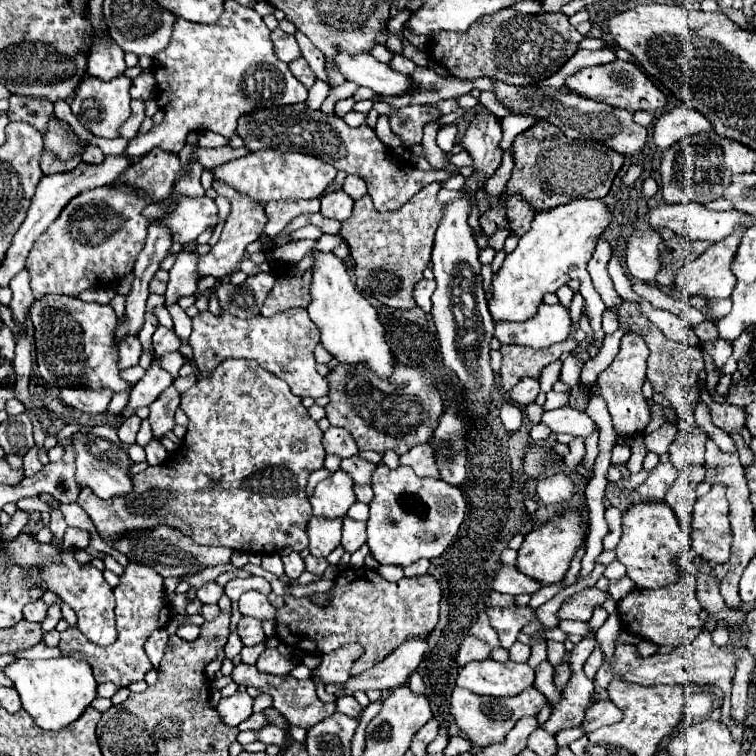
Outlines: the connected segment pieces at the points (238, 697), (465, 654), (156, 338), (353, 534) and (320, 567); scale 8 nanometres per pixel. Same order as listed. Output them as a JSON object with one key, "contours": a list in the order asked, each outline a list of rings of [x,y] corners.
{"contours":[[[[237,691],[235,695],[221,699],[217,711],[225,725],[239,725],[251,717],[251,707],[253,707],[253,699],[245,691]]],[[[469,635],[469,637],[461,643],[461,649],[459,649],[459,653],[457,653],[457,663],[463,667],[463,665],[467,665],[469,661],[483,661],[483,659],[489,657],[489,653],[491,653],[491,647],[489,647],[485,641],[481,641],[481,639],[475,637],[475,635]]],[[[159,325],[157,331],[153,333],[153,349],[155,355],[167,355],[173,351],[179,351],[181,347],[181,339],[175,335],[175,331]]],[[[343,519],[343,537],[341,537],[341,545],[347,553],[355,553],[363,543],[367,541],[367,533],[365,533],[365,523],[363,521],[351,521],[351,519]]],[[[307,555],[307,557],[305,557],[305,565],[307,565],[307,571],[319,573],[319,575],[329,567],[327,559],[323,559],[323,557],[313,557],[313,555]]]]}

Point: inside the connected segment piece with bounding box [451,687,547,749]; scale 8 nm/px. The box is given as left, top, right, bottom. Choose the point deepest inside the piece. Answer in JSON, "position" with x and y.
{"position":[485,721]}

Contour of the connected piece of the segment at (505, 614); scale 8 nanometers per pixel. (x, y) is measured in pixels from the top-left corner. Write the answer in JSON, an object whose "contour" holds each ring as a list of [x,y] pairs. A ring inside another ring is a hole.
{"contour":[[[489,607],[487,613],[491,619],[491,625],[499,633],[501,647],[505,649],[509,649],[517,641],[517,635],[525,625],[537,621],[537,609],[533,607],[507,607],[507,609]]]}

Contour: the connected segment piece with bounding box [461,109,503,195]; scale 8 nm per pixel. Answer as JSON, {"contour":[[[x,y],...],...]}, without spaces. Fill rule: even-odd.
{"contour":[[[483,109],[483,113],[465,131],[461,145],[473,157],[475,171],[477,171],[471,177],[467,177],[467,183],[465,183],[465,189],[471,195],[479,187],[483,187],[485,179],[491,177],[501,163],[501,155],[503,155],[503,151],[499,149],[501,135],[503,133],[501,133],[499,121],[493,115],[489,115],[487,109]]]}

